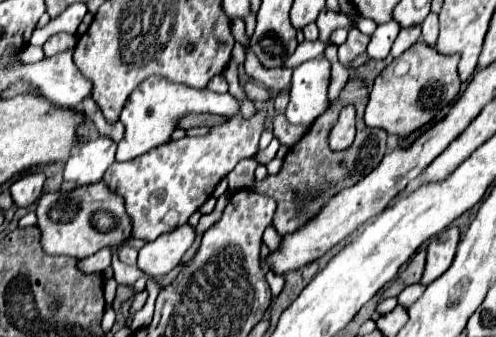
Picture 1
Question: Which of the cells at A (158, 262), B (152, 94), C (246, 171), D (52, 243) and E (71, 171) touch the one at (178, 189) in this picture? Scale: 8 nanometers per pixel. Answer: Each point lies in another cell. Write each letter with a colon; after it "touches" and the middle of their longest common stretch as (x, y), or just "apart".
A: touches (167, 232)
B: touches (142, 154)
C: touches (237, 164)
D: touches (122, 198)
E: touches (106, 169)

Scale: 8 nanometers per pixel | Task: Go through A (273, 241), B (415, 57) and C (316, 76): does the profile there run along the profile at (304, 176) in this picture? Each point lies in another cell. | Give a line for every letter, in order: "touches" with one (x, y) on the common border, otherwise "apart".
A: touches (276, 230)
B: touches (366, 123)
C: touches (321, 114)

